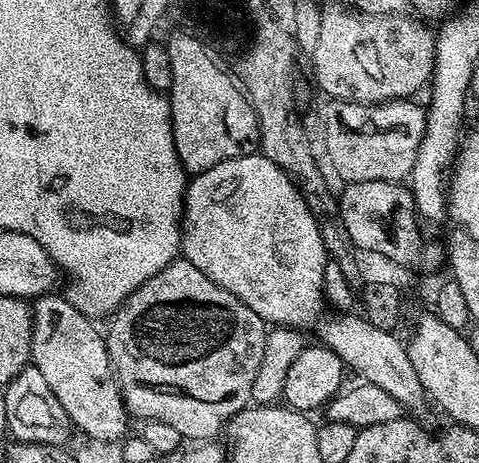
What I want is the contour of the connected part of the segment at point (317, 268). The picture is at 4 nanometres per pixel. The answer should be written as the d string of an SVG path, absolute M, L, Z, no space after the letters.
M255 152L245 157L226 159L195 174L187 182L180 253L183 260L194 263L198 271L214 279L218 287L242 299L242 303L246 303L246 307L250 307L250 311L257 313L269 326L292 330L308 329L317 324L319 340L326 348L333 349L351 372L353 369L360 376L357 378L374 383L374 387L382 387L382 391L394 395L394 399L398 399L407 410L423 407L426 394L418 379L418 371L414 371L414 363L410 363L407 344L403 340L400 342L395 332L380 330L360 315L336 315L333 321L320 321L326 310L324 269L330 260L320 234L320 224L296 184L268 157Z

